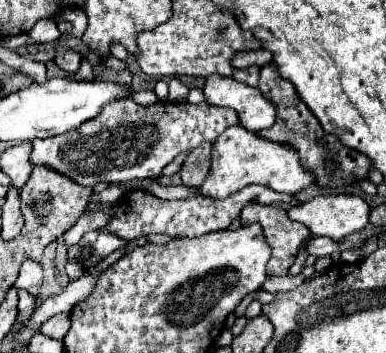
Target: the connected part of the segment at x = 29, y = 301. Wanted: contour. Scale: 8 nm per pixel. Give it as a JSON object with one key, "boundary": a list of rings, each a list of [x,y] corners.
{"boundary":[[[17,289],[17,293],[19,299],[17,320],[26,323],[33,313],[34,300],[32,296],[27,296],[28,293],[23,289]]]}

